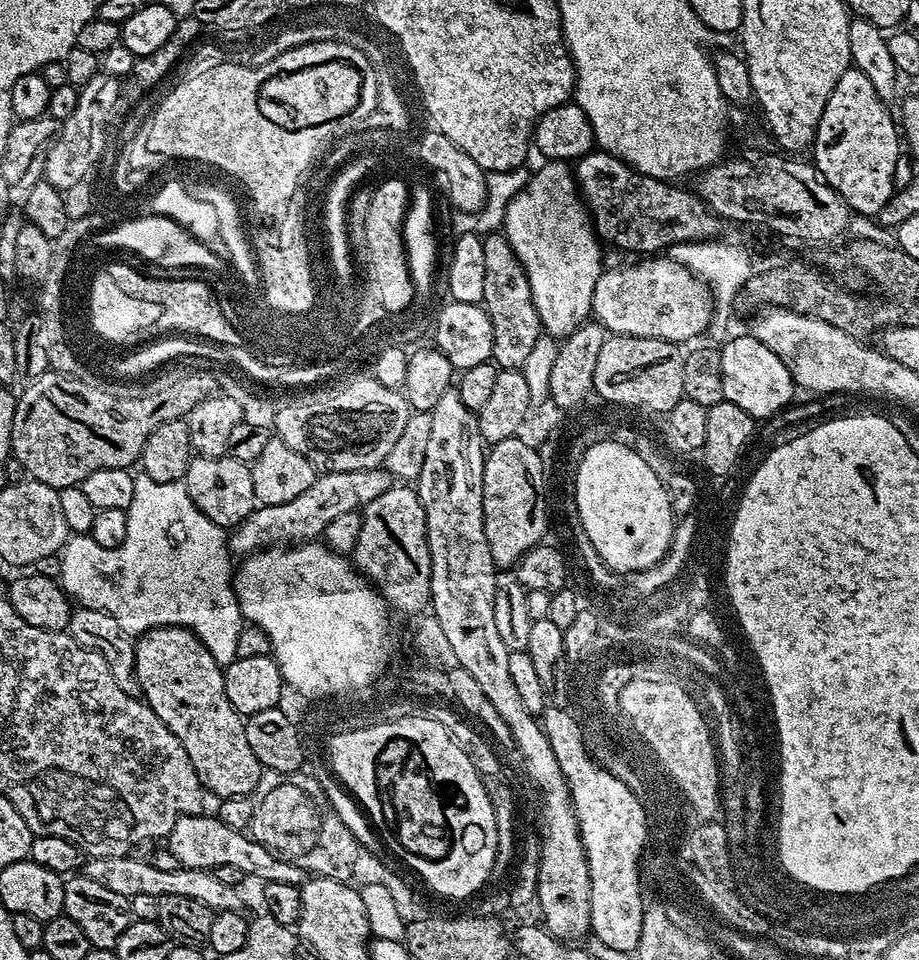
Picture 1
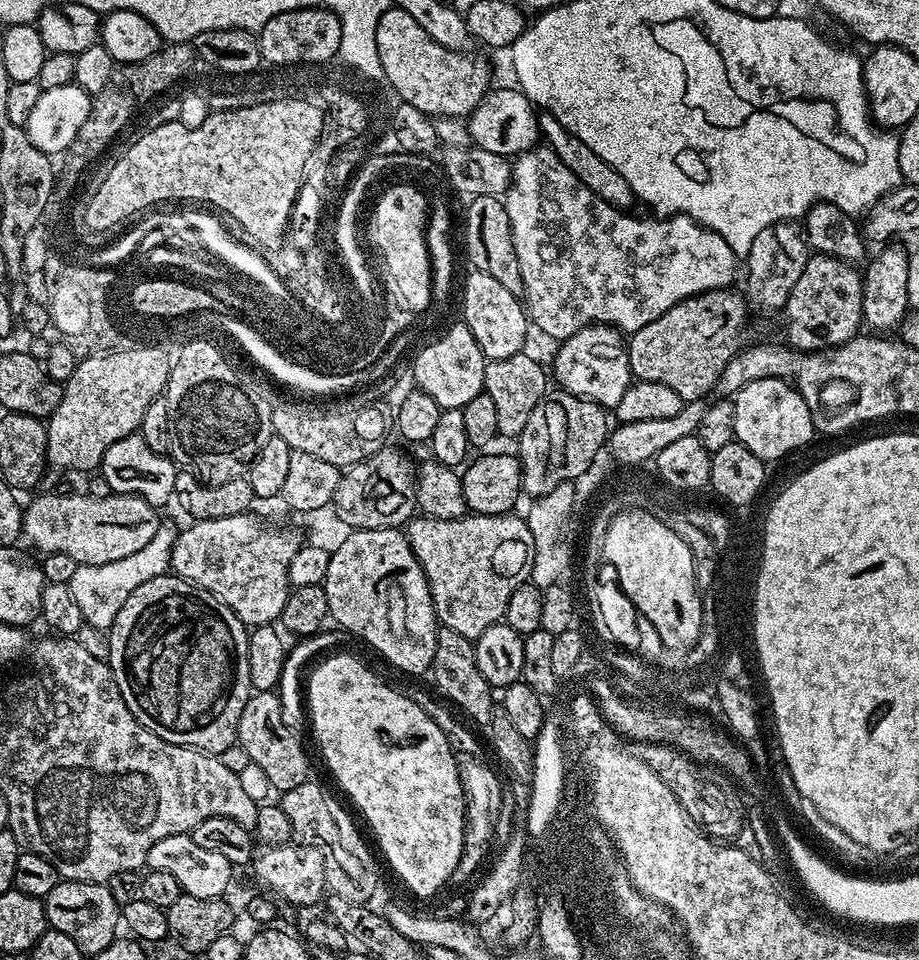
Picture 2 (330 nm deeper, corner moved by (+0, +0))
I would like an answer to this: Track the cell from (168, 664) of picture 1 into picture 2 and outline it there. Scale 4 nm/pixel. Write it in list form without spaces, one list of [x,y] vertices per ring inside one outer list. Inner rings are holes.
[[[165,574],[158,578],[150,578],[150,582],[142,582],[142,586],[138,586],[138,590],[134,590],[130,594],[130,598],[126,598],[126,603],[122,605],[122,610],[118,610],[112,627],[107,629],[106,632],[106,636],[108,636],[106,659],[110,670],[114,674],[114,682],[118,682],[118,690],[126,702],[130,714],[134,714],[134,718],[138,718],[138,722],[142,726],[146,726],[146,730],[158,734],[158,738],[162,738],[166,742],[174,742],[187,748],[196,748],[200,752],[224,754],[224,751],[231,744],[233,747],[237,743],[236,731],[238,730],[238,722],[242,718],[242,710],[246,706],[249,696],[254,691],[250,682],[248,634],[249,629],[236,617],[234,610],[230,610],[230,606],[226,606],[218,598],[214,598],[214,594],[202,590],[188,580],[180,579],[175,574]]]

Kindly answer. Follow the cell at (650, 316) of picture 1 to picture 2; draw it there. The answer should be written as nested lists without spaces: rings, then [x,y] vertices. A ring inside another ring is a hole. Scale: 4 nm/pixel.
[[[592,324],[578,330],[578,334],[557,348],[560,349],[552,360],[552,368],[550,366],[551,379],[556,379],[560,383],[557,385],[565,392],[581,396],[583,400],[593,400],[605,410],[615,410],[618,402],[622,402],[622,394],[626,394],[628,385],[634,380],[628,365],[625,337],[609,324]]]

